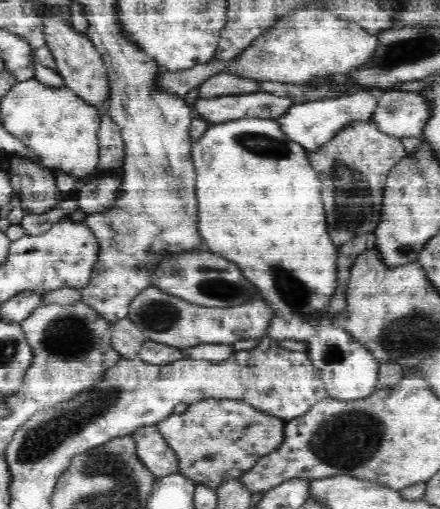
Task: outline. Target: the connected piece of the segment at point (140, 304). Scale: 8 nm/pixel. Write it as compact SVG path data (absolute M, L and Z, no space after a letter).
M150 285L131 300L127 317L148 340L185 349L200 344L233 345L251 337L263 339L271 320L271 310L258 295L234 306L214 308L190 303Z

